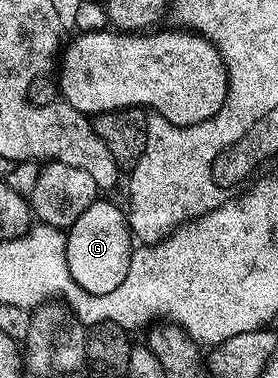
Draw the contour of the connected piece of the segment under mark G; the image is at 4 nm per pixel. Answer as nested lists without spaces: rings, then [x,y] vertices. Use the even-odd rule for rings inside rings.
[[[103,200],[92,202],[90,208],[86,208],[86,212],[82,212],[82,216],[78,216],[78,220],[67,227],[66,235],[66,264],[69,265],[70,276],[85,295],[105,294],[126,280],[134,239],[121,207],[119,210],[114,203]]]

